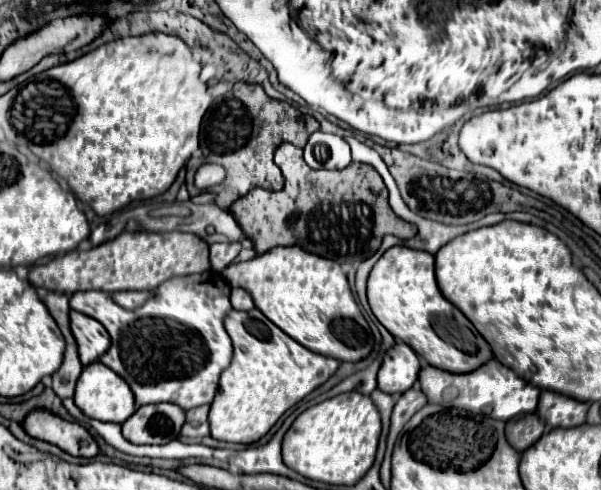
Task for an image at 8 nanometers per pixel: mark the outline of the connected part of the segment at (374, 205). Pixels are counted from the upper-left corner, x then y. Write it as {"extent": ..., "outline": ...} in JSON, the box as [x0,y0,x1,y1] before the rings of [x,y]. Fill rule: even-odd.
{"extent":[230,143,396,269],"outline":[[[284,143],[276,149],[274,161],[280,165],[284,173],[284,187],[280,191],[266,191],[254,187],[244,197],[236,199],[230,207],[236,223],[240,225],[244,235],[252,241],[256,255],[266,253],[280,245],[298,245],[304,251],[334,259],[344,269],[348,269],[352,267],[352,263],[364,261],[378,251],[382,237],[388,235],[388,223],[396,217],[396,213],[388,203],[388,189],[384,181],[372,167],[368,167],[366,163],[352,163],[344,171],[328,171],[328,169],[316,171],[306,165],[302,149],[290,143]]]}

